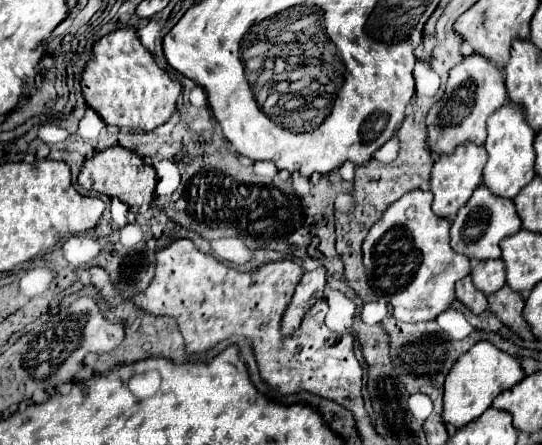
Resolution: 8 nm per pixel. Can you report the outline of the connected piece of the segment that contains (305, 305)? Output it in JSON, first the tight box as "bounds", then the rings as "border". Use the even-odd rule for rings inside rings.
{"bounds":[281,266,325,338],"border":[[[319,266],[317,270],[313,272],[305,272],[295,288],[295,294],[281,318],[281,336],[287,338],[291,336],[299,324],[303,322],[305,314],[309,312],[309,308],[319,300],[323,298],[323,290],[325,290],[325,268]]]}

